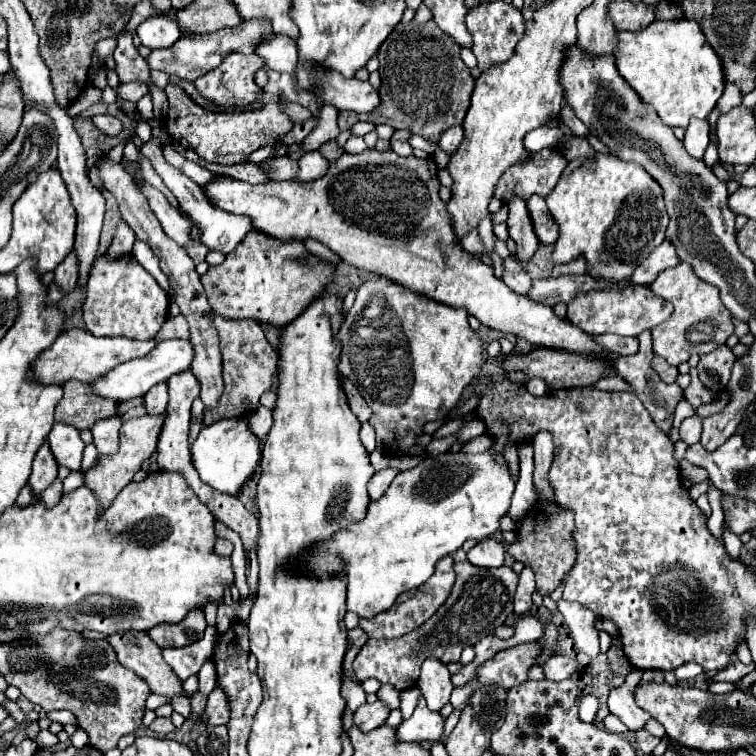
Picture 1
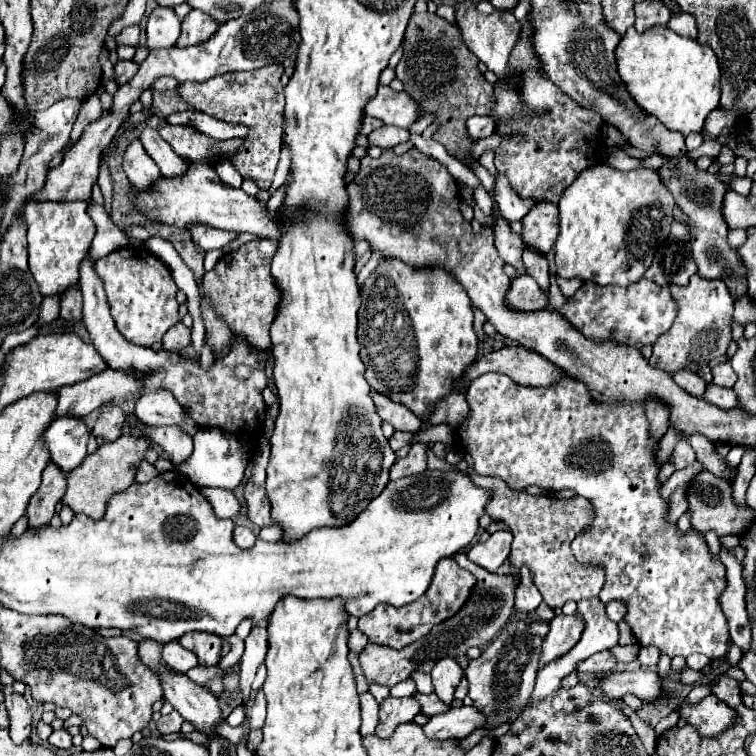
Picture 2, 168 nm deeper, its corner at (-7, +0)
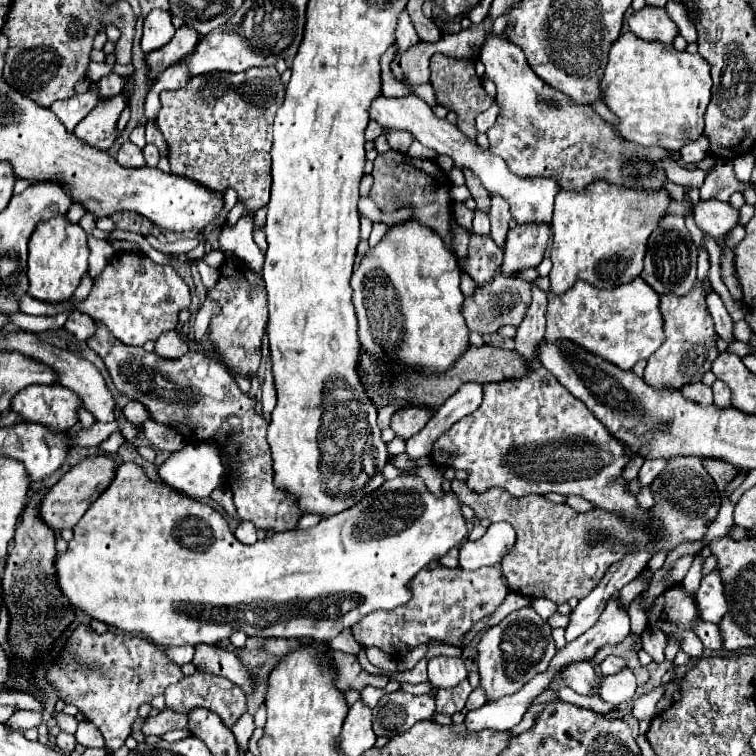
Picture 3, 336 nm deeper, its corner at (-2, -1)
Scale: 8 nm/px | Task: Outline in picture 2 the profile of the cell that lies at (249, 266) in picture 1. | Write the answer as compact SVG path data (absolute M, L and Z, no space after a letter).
M252 240L240 246L236 252L224 254L218 264L204 274L202 290L210 296L216 312L226 320L230 330L238 336L248 338L252 346L258 350L270 348L270 326L276 320L278 306L280 306L280 288L272 280L270 262L274 252L278 250L276 240Z

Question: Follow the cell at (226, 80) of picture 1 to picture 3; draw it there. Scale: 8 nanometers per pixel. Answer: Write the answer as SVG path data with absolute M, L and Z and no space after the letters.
M253 67L247 69L243 73L207 73L207 75L195 75L183 89L179 91L163 91L161 93L161 111L155 119L157 127L161 129L167 147L169 147L169 163L171 163L171 173L173 175L183 175L215 193L225 193L229 187L233 187L237 191L237 201L241 201L245 205L243 215L253 217L257 213L257 209L265 207L269 201L269 191L271 191L271 143L273 143L273 119L275 119L275 111L283 105L285 99L285 87L281 83L281 77L277 73L275 67Z

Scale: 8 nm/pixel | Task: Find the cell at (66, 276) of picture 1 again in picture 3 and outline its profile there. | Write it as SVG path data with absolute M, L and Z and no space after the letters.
M73 311L65 323L65 329L77 337L77 341L87 343L87 339L95 333L95 323L89 315Z

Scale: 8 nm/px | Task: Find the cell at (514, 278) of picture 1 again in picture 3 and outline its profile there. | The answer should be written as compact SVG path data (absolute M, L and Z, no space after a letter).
M491 195L489 219L491 219L491 237L493 237L493 241L495 241L499 247L503 247L503 245L505 245L507 231L509 231L509 221L511 221L509 203L507 203L503 197Z

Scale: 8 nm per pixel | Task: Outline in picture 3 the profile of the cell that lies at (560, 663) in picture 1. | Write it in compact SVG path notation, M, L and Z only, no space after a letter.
M607 657L601 661L601 669L603 669L603 675L613 675L613 673L619 673L621 669L625 669L627 663L625 659L621 657Z

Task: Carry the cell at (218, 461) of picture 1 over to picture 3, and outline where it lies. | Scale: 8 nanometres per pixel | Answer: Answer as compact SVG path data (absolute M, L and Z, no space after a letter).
M189 443L183 449L175 451L159 469L159 477L163 483L173 487L175 491L181 491L187 497L203 499L209 497L209 493L223 485L225 481L225 465L221 459L221 451L211 443Z

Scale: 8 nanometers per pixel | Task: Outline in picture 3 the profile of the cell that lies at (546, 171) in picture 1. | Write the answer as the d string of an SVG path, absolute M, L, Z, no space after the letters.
M489 35L479 61L487 69L485 75L497 85L495 99L501 107L497 123L487 131L489 149L503 157L513 173L519 177L549 177L567 191L581 191L599 179L635 191L665 189L667 175L661 161L673 159L667 149L625 141L591 105L575 103L543 83L527 65L523 51L509 39Z

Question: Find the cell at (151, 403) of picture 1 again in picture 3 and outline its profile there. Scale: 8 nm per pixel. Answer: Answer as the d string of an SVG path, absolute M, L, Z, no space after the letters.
M129 401L125 407L123 407L123 415L127 417L127 421L131 421L133 425L143 425L145 421L149 421L149 413L147 409L143 407L143 403L139 401Z

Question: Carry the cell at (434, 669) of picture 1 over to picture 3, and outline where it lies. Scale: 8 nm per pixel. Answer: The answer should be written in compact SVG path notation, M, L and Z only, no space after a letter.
M435 657L429 661L429 681L437 689L449 689L467 679L463 657Z

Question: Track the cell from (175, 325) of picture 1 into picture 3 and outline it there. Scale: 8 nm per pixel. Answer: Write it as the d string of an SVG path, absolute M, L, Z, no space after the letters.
M165 331L155 341L155 353L163 359L177 359L189 351L187 341L177 331Z

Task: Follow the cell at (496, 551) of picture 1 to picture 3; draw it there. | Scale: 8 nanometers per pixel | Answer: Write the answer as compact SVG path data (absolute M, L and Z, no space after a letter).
M493 523L477 541L465 541L459 553L459 567L475 571L501 563L503 555L515 545L515 529L509 523Z

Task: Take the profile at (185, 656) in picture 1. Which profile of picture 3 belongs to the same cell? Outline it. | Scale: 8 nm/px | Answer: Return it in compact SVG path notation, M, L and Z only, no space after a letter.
M169 647L167 655L173 659L173 663L183 665L183 663L191 663L193 659L193 647Z

